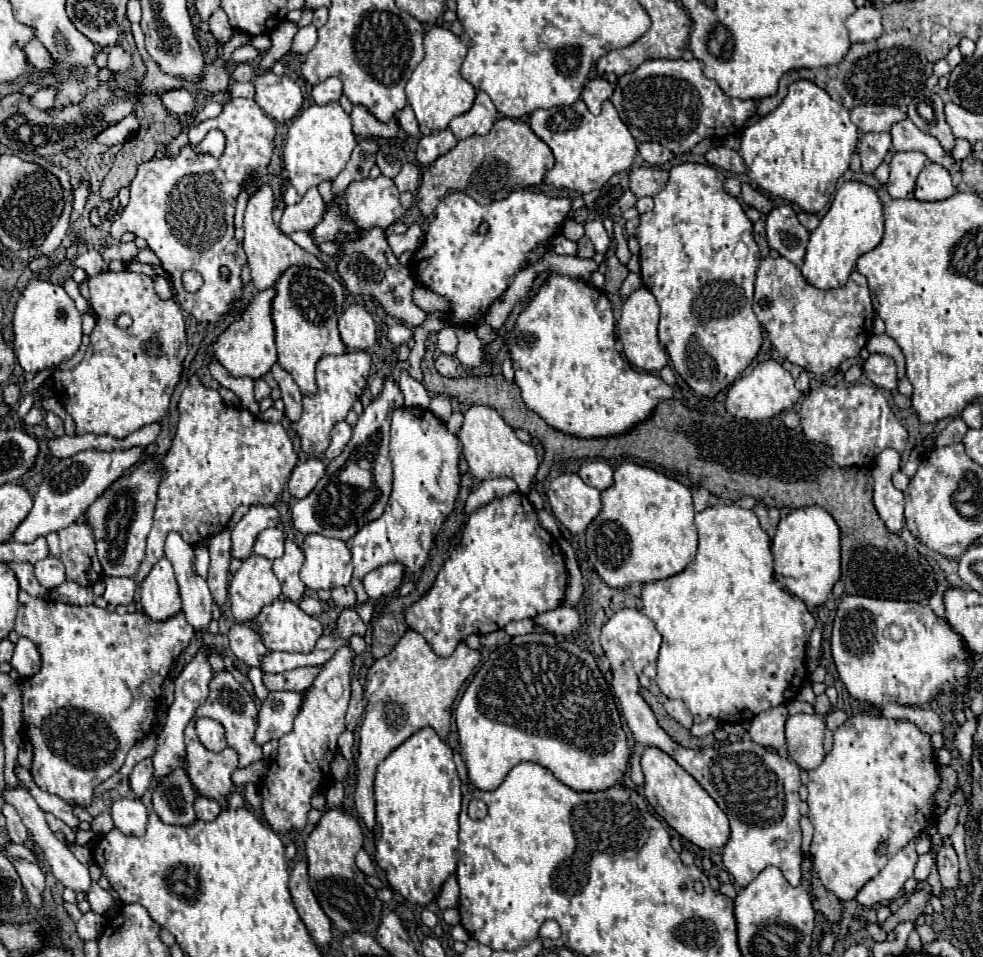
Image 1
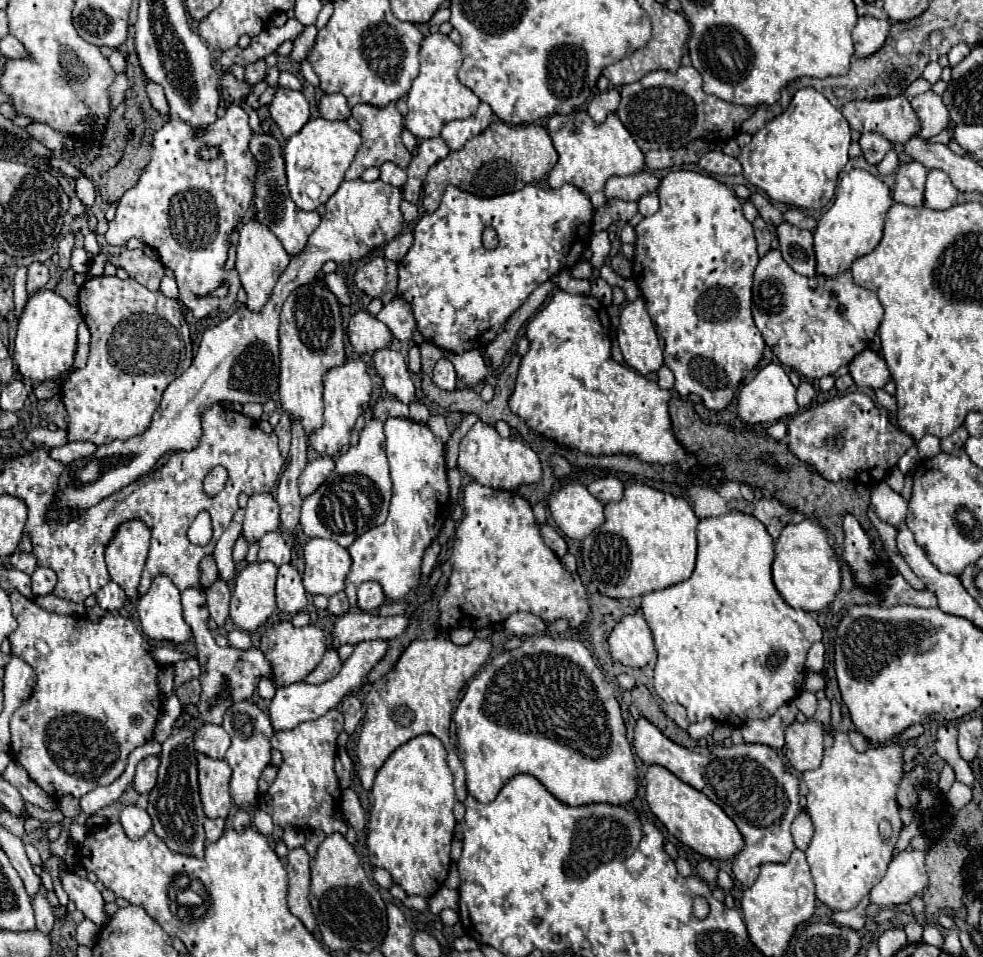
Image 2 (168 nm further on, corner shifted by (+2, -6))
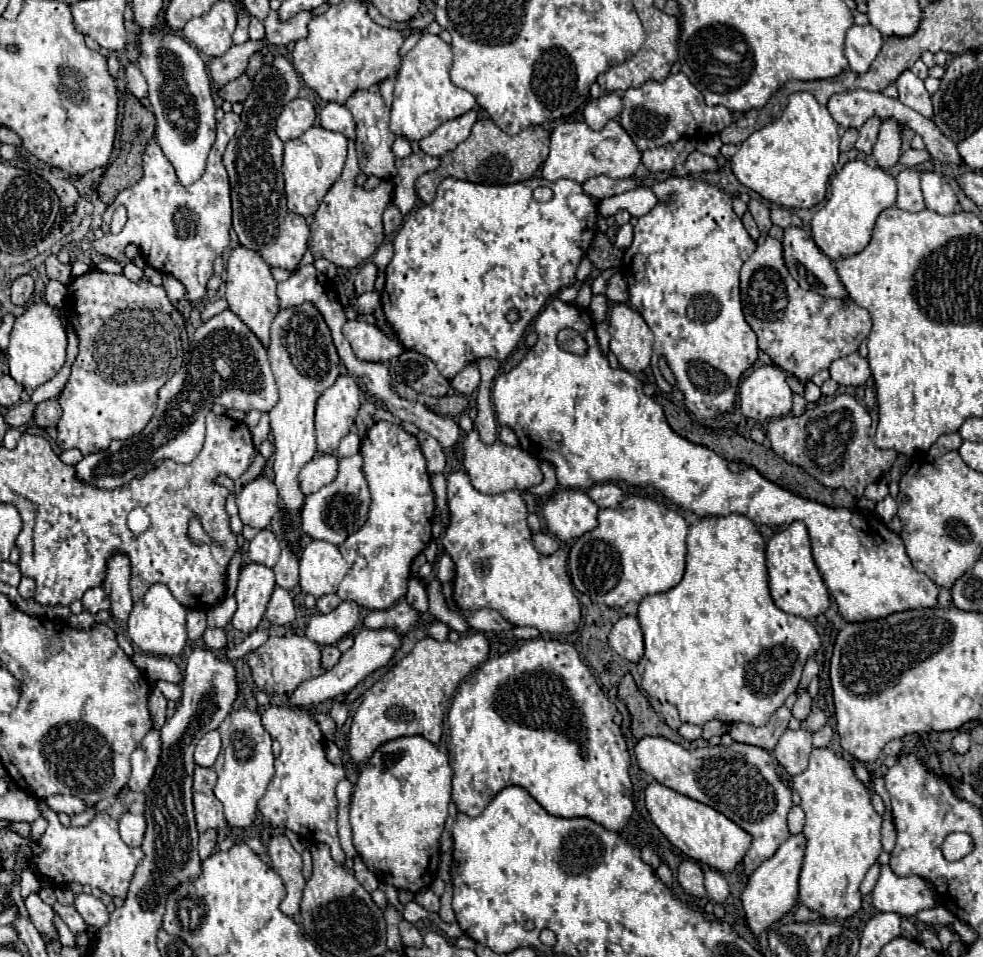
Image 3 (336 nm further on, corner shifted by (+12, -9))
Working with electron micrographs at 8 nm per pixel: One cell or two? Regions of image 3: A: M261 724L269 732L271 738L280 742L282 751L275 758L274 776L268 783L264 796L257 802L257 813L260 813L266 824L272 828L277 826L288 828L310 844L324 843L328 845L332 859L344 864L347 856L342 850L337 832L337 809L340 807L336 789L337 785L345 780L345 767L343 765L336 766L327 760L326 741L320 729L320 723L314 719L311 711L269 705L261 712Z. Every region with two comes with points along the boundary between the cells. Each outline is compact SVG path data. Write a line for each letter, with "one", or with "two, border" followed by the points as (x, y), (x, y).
A: one

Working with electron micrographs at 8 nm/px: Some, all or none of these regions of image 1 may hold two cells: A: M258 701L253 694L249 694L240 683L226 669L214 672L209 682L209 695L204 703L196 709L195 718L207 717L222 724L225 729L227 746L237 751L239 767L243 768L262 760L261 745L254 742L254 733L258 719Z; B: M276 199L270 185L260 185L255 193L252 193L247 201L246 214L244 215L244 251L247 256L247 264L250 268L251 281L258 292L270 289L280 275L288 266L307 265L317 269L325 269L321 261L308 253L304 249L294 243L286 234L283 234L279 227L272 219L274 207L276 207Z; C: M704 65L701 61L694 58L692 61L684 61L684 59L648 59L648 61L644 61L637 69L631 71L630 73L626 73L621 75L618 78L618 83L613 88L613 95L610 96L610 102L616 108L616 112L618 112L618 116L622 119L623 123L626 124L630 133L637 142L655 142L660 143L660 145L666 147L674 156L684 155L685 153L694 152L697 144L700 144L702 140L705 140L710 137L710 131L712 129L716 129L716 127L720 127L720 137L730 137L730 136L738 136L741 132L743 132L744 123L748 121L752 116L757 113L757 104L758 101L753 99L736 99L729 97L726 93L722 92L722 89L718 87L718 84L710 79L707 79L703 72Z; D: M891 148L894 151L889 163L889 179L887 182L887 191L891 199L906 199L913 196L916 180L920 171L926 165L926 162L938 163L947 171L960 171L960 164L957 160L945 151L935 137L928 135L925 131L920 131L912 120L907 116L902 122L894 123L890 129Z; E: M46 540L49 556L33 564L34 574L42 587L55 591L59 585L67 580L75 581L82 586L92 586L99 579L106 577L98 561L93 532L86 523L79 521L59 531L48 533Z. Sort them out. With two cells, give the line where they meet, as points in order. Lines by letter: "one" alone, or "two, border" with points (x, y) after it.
A: one
B: one
C: one
D: two, border (894, 152), (897, 150), (919, 150), (929, 161)
E: two, border (49, 556), (56, 557), (62, 563), (66, 580)

